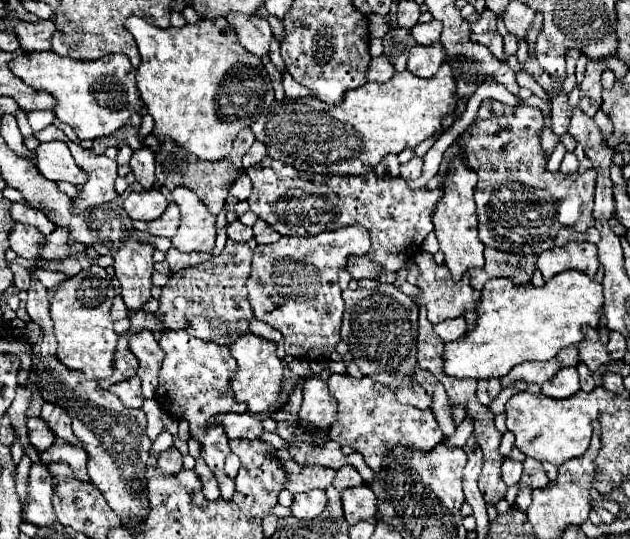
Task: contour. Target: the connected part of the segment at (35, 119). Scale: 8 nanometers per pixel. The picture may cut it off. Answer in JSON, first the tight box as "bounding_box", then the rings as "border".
{"bounding_box":[28,111,54,131],"border":[[[32,111],[32,113],[28,113],[28,121],[34,131],[40,131],[54,121],[54,113],[52,111]]]}

